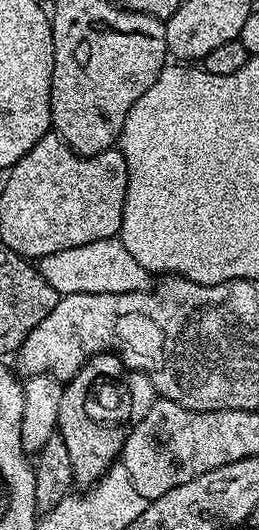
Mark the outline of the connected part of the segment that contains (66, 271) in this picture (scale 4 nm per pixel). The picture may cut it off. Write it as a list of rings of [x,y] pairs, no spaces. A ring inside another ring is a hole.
[[[119,237],[94,240],[90,244],[78,244],[78,248],[65,248],[62,252],[50,252],[50,256],[38,259],[41,276],[61,294],[121,294],[149,289],[150,271],[142,268],[120,242]]]

